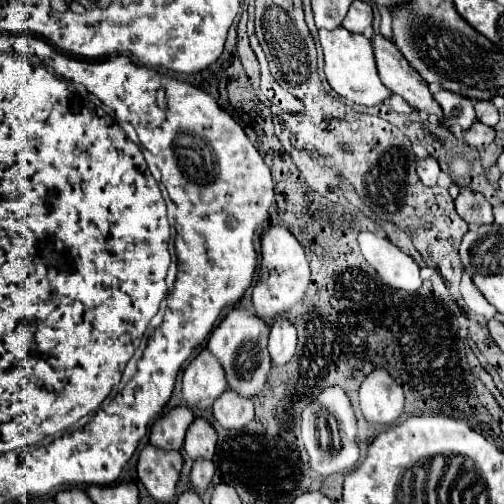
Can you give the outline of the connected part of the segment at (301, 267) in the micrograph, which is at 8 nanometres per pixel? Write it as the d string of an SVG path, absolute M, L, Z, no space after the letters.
M272 225L264 229L260 241L262 241L262 265L260 265L258 283L254 285L252 291L252 303L256 315L266 323L272 323L272 319L276 319L284 311L292 309L300 299L304 299L306 287L310 283L310 267L302 245L286 227Z

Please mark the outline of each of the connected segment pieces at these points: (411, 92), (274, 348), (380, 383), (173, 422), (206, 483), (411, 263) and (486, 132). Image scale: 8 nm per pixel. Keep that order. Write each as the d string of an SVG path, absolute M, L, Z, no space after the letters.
M380 35L372 37L374 55L378 63L378 73L382 83L396 95L400 95L412 109L426 111L428 115L436 115L438 121L444 121L444 113L440 111L440 105L434 97L430 97L428 83L412 71L410 63L396 51L396 45L390 39L384 39Z
M276 319L272 323L268 351L274 365L284 365L296 351L296 329L288 319Z
M384 369L372 371L360 387L360 409L370 423L392 425L404 407L402 387Z
M180 407L170 409L166 415L154 421L150 443L160 449L180 449L184 445L184 435L192 419L192 411L180 411Z
M196 459L192 465L192 473L190 473L190 481L194 485L196 491L208 489L212 485L212 477L214 477L214 463L210 459Z
M366 231L358 235L358 243L362 255L378 271L386 285L404 291L416 291L422 285L416 261L402 253L390 239Z
M474 121L474 125L464 131L464 141L470 145L470 147L476 147L476 149L482 149L482 147L488 147L496 137L496 131L494 127L488 127L480 121Z

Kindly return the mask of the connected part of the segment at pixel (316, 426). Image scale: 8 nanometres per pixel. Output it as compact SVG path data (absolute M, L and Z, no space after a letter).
M326 387L316 401L310 401L302 409L302 439L310 455L310 467L316 473L326 477L332 473L346 473L356 467L358 461L356 415L350 399L344 395L340 387Z

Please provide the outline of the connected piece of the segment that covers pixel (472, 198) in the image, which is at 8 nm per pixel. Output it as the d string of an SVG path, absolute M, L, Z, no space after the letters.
M460 187L458 197L454 199L458 215L470 225L470 227L480 227L486 223L492 223L492 205L486 201L482 193L476 193L468 187Z

